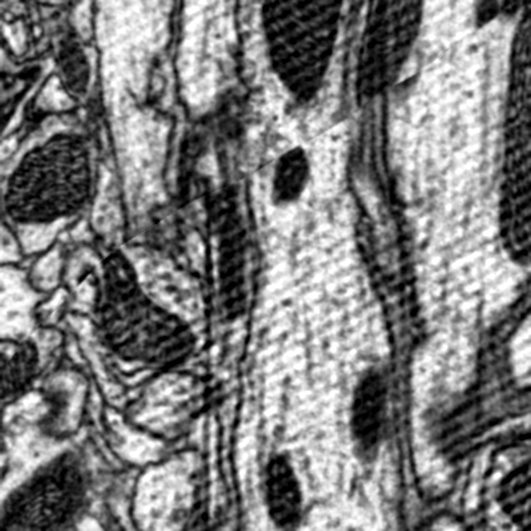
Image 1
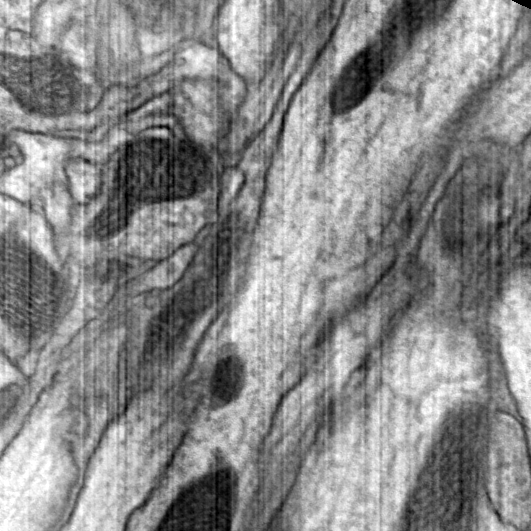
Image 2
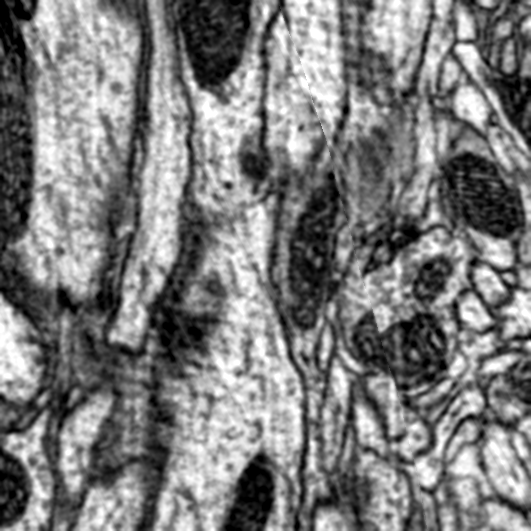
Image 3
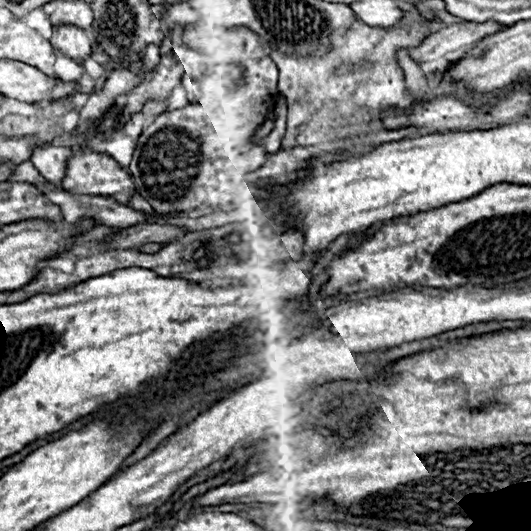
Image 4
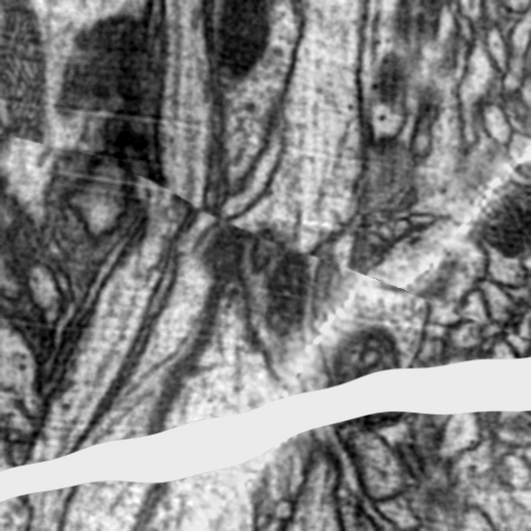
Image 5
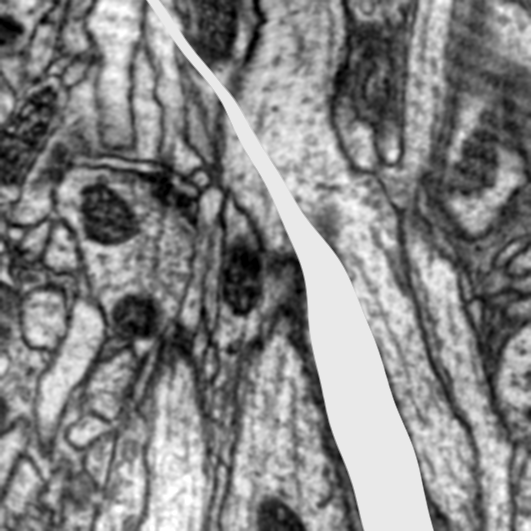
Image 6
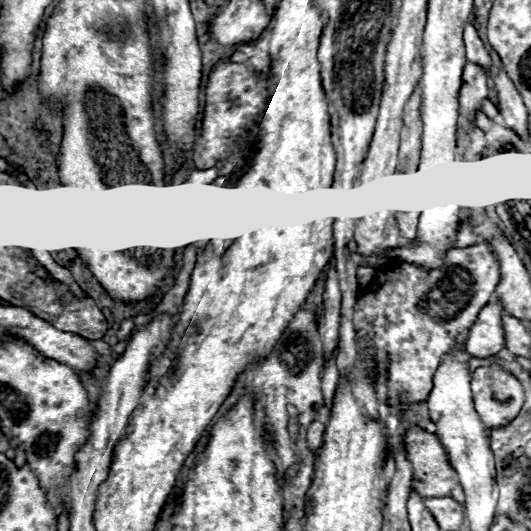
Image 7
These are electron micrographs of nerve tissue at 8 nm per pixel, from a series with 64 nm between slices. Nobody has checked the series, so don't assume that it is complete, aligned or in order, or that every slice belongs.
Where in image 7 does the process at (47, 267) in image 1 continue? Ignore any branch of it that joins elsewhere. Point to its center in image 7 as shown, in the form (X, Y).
(519, 343)

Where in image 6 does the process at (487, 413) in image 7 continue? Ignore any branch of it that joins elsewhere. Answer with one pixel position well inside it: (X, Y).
(44, 313)

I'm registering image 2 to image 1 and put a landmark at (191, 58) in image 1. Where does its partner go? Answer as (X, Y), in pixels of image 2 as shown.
(104, 467)

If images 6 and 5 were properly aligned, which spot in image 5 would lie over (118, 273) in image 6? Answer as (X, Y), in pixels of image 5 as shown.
(393, 323)

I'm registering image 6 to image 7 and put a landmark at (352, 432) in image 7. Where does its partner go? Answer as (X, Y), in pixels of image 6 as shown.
(178, 365)

